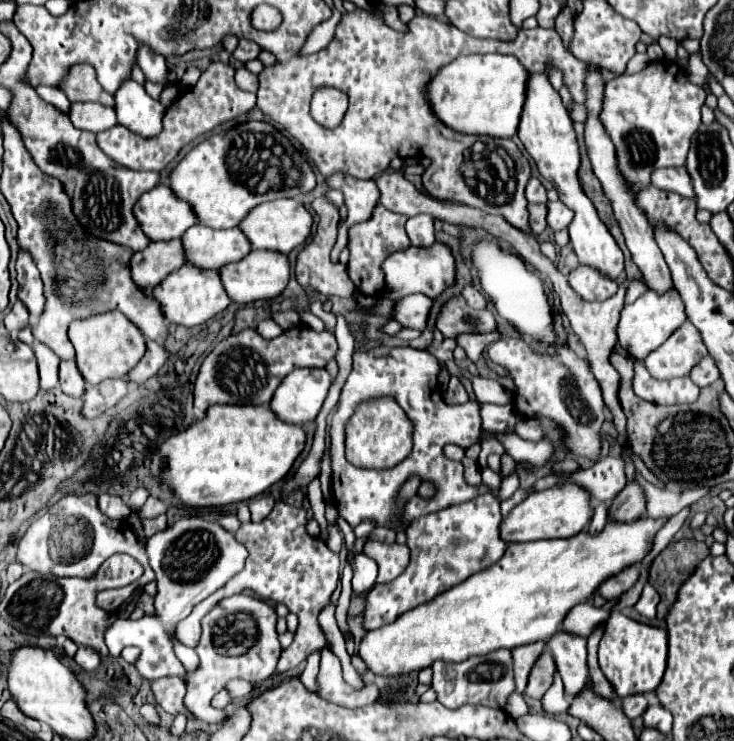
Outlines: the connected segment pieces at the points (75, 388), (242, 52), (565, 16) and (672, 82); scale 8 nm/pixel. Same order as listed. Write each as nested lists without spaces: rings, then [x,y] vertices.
[[[60,362],[60,386],[62,386],[62,392],[70,394],[72,398],[80,398],[84,394],[86,382],[76,362]]]
[[[240,40],[240,44],[238,44],[238,48],[234,50],[234,58],[242,64],[246,64],[248,60],[256,60],[258,58],[258,54],[262,52],[262,48],[256,44],[256,42],[250,42],[250,40]]]
[[[564,8],[560,12],[560,16],[556,18],[556,30],[558,34],[562,34],[564,42],[570,42],[570,34],[572,34],[572,14],[568,8]]]
[[[652,62],[638,74],[622,74],[606,84],[600,122],[616,148],[618,172],[624,176],[632,192],[650,184],[650,174],[656,168],[684,166],[690,148],[690,138],[700,126],[700,108],[704,90],[692,84],[684,70],[680,78],[668,68],[672,62]]]

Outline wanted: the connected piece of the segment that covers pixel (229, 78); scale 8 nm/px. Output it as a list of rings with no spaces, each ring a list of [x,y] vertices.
[[[212,62],[200,76],[198,84],[194,88],[186,88],[182,98],[172,102],[164,114],[164,130],[158,134],[158,138],[138,138],[138,134],[130,134],[120,124],[96,134],[98,146],[114,158],[120,166],[126,166],[130,170],[164,170],[178,152],[190,144],[194,138],[198,138],[204,132],[210,132],[214,126],[228,122],[240,114],[250,112],[256,106],[256,94],[244,92],[234,82],[234,68],[230,64]]]

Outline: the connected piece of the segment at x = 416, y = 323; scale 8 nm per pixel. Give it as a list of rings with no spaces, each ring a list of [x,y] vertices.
[[[410,294],[394,304],[392,320],[400,322],[404,328],[424,330],[430,306],[432,306],[432,300],[426,298],[424,294]]]

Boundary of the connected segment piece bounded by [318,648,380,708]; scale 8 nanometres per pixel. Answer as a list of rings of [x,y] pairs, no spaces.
[[[322,648],[318,682],[320,682],[320,696],[328,702],[346,708],[360,708],[366,704],[374,704],[380,694],[376,694],[374,684],[366,684],[362,690],[354,690],[342,678],[342,668],[338,656],[330,648]]]

